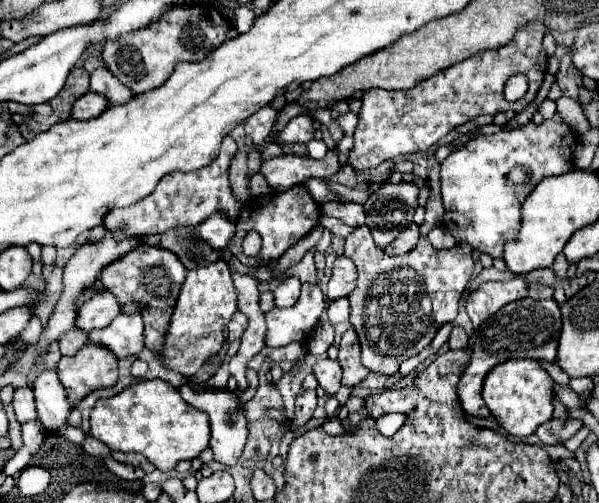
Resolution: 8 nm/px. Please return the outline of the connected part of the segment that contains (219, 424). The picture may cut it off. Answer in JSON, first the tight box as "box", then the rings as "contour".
{"box":[178,384,248,466],"contour":[[[182,384],[178,388],[182,392],[182,398],[192,404],[194,408],[206,412],[210,416],[210,426],[212,426],[212,438],[210,438],[210,448],[214,452],[214,460],[226,466],[234,466],[244,450],[244,444],[248,440],[248,420],[244,412],[240,410],[238,402],[240,396],[230,390],[206,390],[206,392],[194,392],[188,384]]]}

